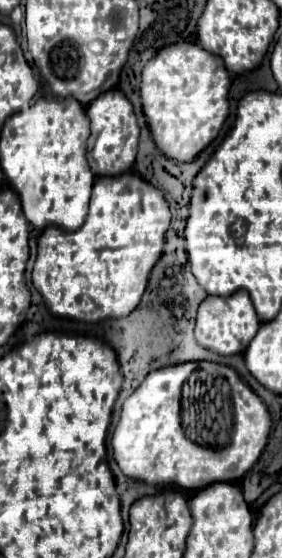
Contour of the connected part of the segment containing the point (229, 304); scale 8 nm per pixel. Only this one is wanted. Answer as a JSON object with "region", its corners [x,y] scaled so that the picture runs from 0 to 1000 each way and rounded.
{"region":[[[837,522],[830,529],[809,529],[809,532],[738,529],[709,543],[688,600],[716,622],[752,625],[759,633],[780,633],[780,636],[830,636],[830,633],[858,633],[879,622],[915,586],[922,586],[922,572],[879,522]]]}

